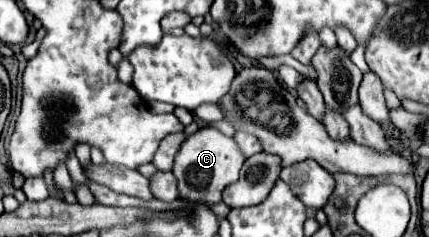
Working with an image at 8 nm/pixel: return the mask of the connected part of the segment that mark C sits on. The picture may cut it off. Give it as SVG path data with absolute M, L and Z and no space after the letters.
M201 127L195 135L187 137L181 143L181 149L173 161L173 175L177 177L179 199L193 201L193 203L219 203L223 189L239 179L239 169L245 157L233 137L223 135L213 127Z

